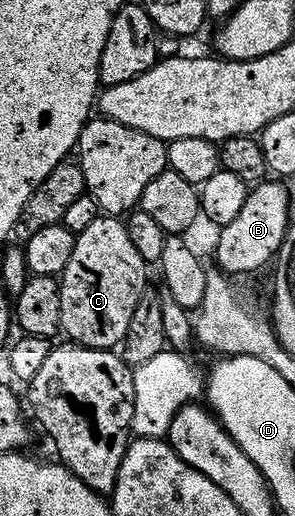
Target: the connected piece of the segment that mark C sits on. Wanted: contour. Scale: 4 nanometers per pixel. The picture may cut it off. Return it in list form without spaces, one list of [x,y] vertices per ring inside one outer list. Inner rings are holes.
[[[99,216],[77,234],[75,249],[67,268],[59,276],[61,284],[61,329],[66,339],[96,350],[113,350],[125,340],[131,312],[147,289],[147,264],[139,256],[124,221],[117,216]]]

